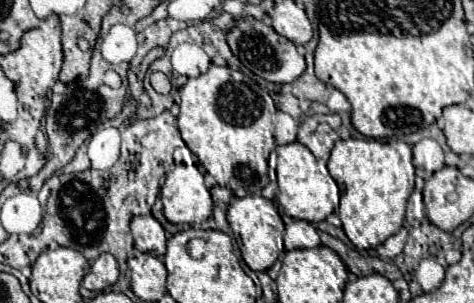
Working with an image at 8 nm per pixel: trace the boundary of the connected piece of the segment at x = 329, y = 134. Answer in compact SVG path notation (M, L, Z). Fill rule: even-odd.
M311 115L301 121L297 141L303 143L317 159L327 161L337 141L335 123L339 125L337 115Z

